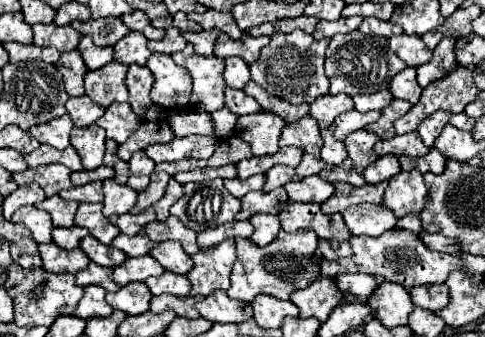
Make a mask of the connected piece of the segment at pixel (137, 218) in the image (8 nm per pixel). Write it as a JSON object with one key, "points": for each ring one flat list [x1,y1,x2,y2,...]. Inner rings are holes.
{"points":[[149,207,149,209,145,209,145,211,137,213,137,215,131,215,131,213,125,213,121,217,113,215,113,217,109,217,109,221,113,225,117,225,121,229,121,233,125,233,125,235,137,235,147,223,155,221,155,211]]}

